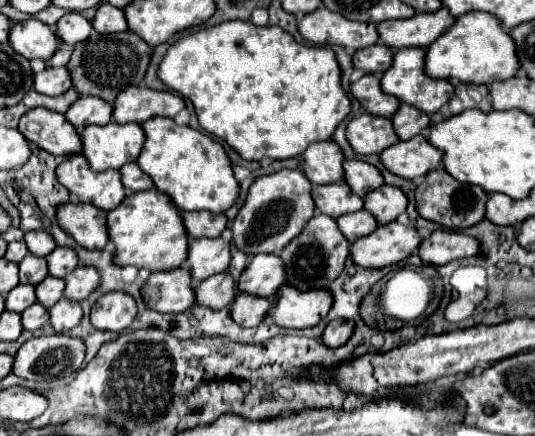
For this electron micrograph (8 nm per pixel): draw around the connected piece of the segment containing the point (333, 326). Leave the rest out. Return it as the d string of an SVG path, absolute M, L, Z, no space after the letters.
M334 319L328 323L326 331L324 331L324 343L328 347L340 347L344 343L350 341L350 337L354 335L354 321L348 321L348 319Z

